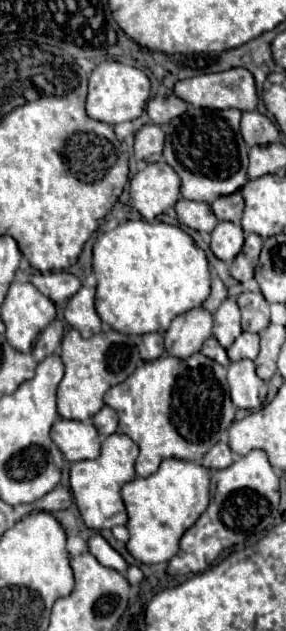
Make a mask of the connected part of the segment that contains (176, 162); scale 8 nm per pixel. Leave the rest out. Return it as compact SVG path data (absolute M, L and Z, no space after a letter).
M189 107L183 117L177 117L165 131L165 151L163 159L181 177L181 195L191 201L213 203L217 197L231 195L239 191L247 179L247 153L241 131L239 131L241 111L237 109L199 109Z

